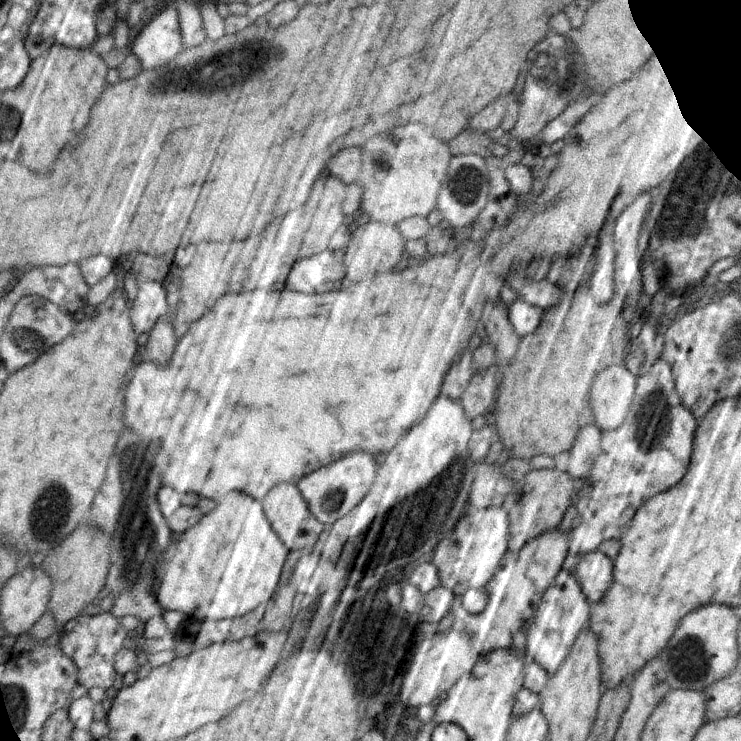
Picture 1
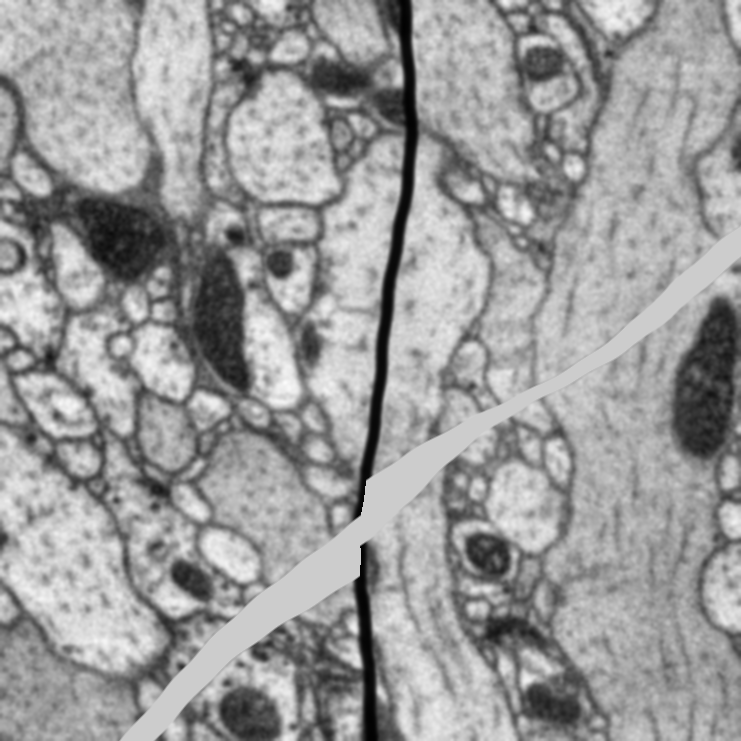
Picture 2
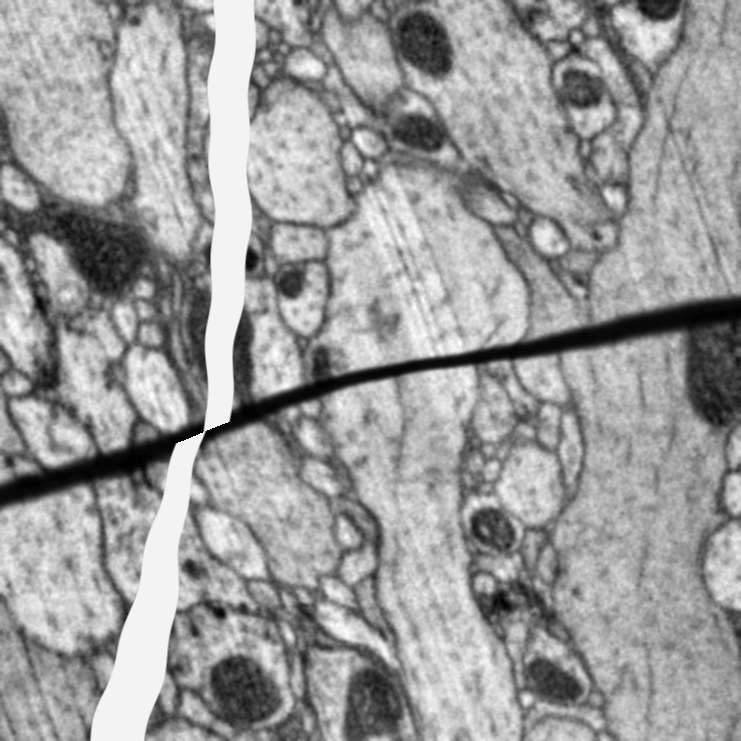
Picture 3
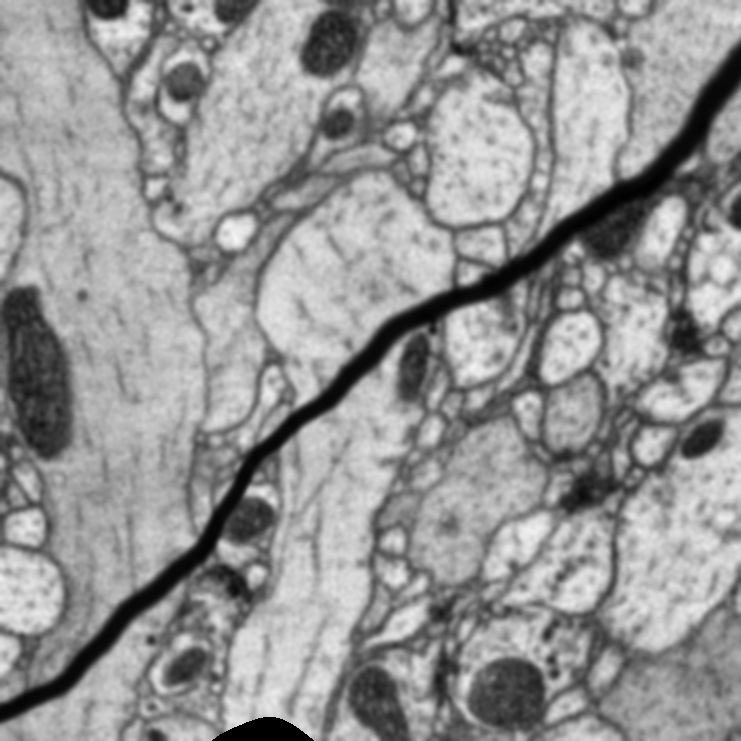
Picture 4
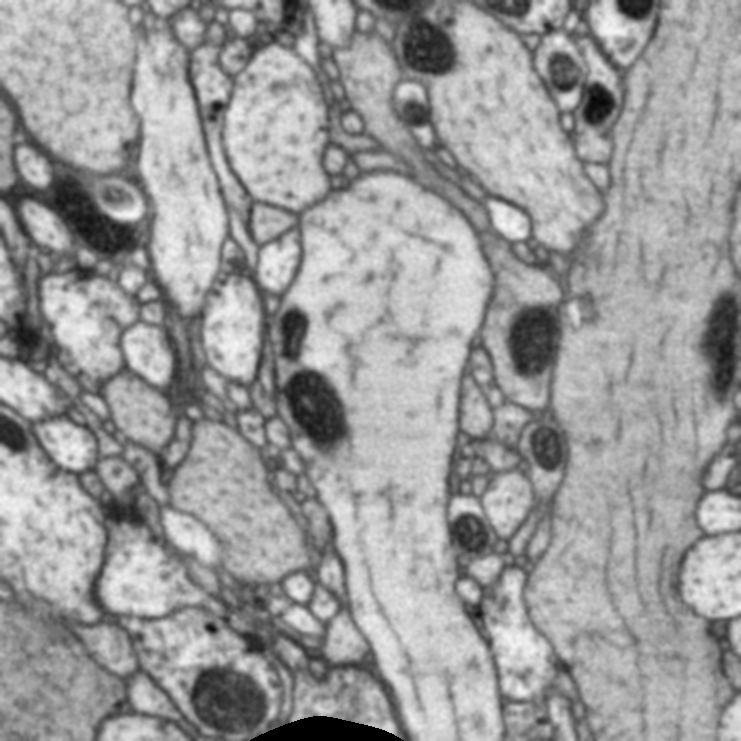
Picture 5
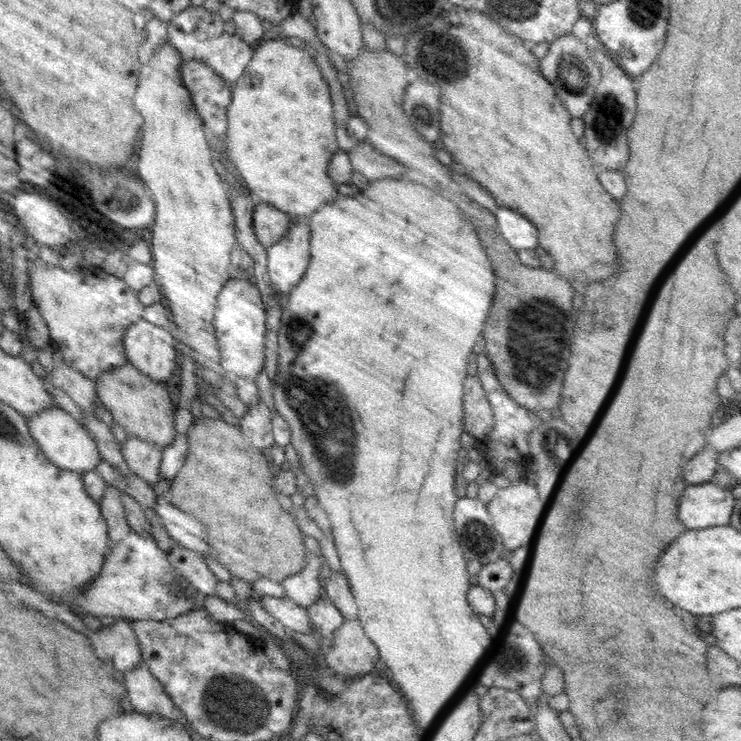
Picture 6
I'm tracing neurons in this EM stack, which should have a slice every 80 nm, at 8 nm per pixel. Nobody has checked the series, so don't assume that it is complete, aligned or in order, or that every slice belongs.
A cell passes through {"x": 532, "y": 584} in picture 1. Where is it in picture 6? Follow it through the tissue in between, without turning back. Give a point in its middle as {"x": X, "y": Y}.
{"x": 86, "y": 309}

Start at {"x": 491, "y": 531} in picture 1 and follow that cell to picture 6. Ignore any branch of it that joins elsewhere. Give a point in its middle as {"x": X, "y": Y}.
{"x": 149, "y": 348}

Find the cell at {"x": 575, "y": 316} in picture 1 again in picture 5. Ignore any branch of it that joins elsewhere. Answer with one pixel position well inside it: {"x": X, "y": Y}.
{"x": 260, "y": 545}

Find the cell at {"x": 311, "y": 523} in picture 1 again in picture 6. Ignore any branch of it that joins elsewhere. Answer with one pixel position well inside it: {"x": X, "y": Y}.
{"x": 269, "y": 224}

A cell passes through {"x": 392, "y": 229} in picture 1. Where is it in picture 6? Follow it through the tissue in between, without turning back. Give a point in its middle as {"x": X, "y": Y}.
{"x": 478, "y": 419}

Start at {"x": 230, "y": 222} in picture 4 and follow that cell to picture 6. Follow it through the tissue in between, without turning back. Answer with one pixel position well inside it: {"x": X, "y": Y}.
{"x": 517, "y": 230}

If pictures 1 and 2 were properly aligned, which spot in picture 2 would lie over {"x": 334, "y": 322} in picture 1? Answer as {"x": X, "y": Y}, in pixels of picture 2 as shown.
{"x": 414, "y": 357}

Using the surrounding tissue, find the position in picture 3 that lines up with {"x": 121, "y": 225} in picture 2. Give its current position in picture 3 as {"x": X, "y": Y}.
{"x": 106, "y": 242}

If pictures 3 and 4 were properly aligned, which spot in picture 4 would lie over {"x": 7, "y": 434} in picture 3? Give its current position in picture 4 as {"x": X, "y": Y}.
{"x": 723, "y": 396}

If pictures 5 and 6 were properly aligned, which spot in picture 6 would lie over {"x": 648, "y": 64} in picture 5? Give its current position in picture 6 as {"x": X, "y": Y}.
{"x": 660, "y": 71}

